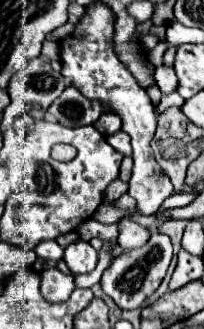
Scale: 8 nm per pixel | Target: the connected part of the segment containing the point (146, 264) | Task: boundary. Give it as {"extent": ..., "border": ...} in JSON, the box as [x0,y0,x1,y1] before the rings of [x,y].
{"extent":[100,232,172,310],"border":[[[154,232],[148,242],[132,252],[124,252],[120,254],[120,258],[114,258],[112,264],[104,270],[100,286],[104,290],[104,294],[108,294],[122,310],[134,310],[134,308],[142,308],[144,300],[156,292],[156,288],[160,286],[168,266],[172,260],[172,242],[166,234]]]}

